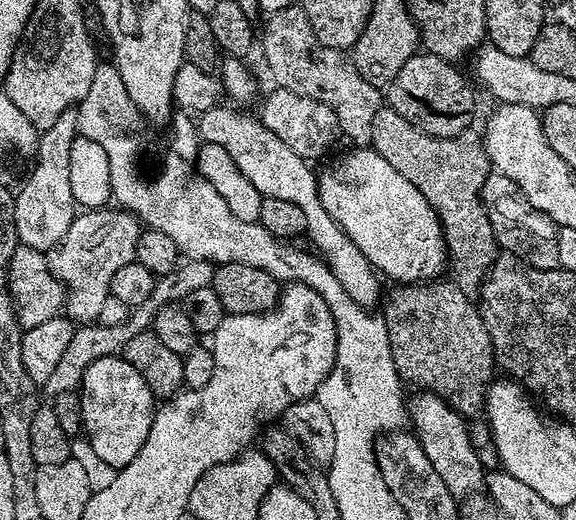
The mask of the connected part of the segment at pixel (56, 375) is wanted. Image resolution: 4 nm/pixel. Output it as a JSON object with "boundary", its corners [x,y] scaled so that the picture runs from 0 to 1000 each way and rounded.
{"boundary":[[[323,500],[314,512],[302,517],[290,531],[278,531],[269,537],[267,563],[250,588],[231,594],[212,623],[184,625],[172,619],[146,623],[130,629],[125,658],[118,658],[116,671],[111,673],[109,687],[104,688],[97,712],[85,721],[76,740],[76,754],[82,763],[92,765],[111,752],[130,750],[142,737],[142,721],[160,704],[163,692],[172,692],[182,685],[203,685],[212,675],[212,667],[236,650],[236,642],[255,637],[267,621],[267,606],[293,585],[306,585],[321,579],[321,573],[333,558],[361,554],[372,542],[373,510],[361,500]]]}

